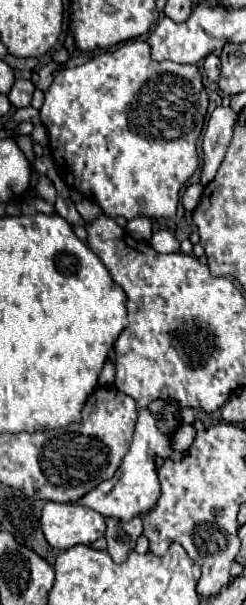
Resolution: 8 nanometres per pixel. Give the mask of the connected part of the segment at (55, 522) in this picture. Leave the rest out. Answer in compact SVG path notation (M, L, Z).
M45 502L41 530L53 548L71 548L75 544L93 544L105 532L105 520L99 512L59 502Z

